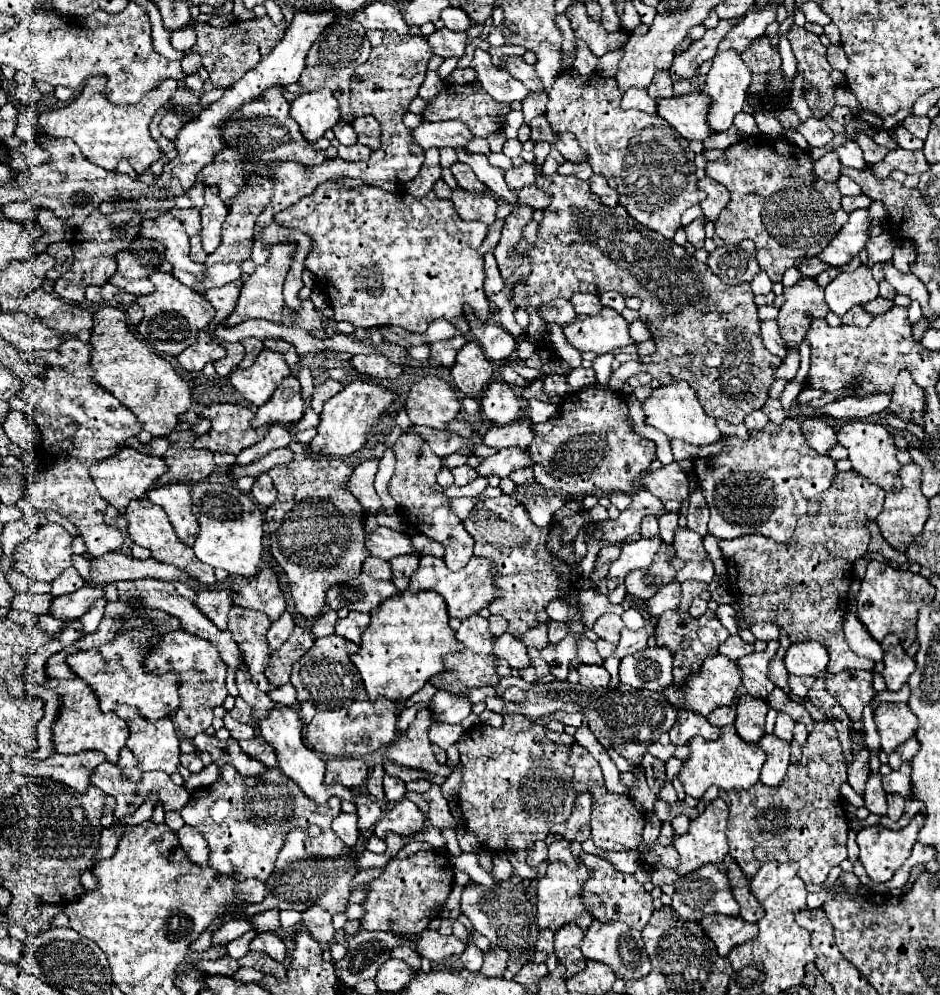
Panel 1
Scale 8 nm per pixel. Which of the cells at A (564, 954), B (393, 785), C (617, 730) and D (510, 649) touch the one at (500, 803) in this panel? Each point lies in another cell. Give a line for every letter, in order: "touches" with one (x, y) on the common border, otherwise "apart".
A: apart
B: apart
C: touches (522, 714)
D: apart

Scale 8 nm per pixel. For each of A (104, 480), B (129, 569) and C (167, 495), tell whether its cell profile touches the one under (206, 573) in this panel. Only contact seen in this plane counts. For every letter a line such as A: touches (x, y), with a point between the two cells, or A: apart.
A: touches (132, 502)
B: touches (173, 566)
C: touches (169, 521)

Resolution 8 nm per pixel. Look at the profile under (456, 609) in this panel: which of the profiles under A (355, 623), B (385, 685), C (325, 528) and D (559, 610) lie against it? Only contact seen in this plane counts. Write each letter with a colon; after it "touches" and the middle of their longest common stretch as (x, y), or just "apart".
A: apart
B: touches (433, 592)
C: apart
D: apart

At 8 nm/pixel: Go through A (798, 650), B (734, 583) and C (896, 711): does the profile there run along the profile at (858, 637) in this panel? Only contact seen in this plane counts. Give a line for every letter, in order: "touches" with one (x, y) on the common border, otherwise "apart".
A: apart
B: touches (849, 645)
C: apart

